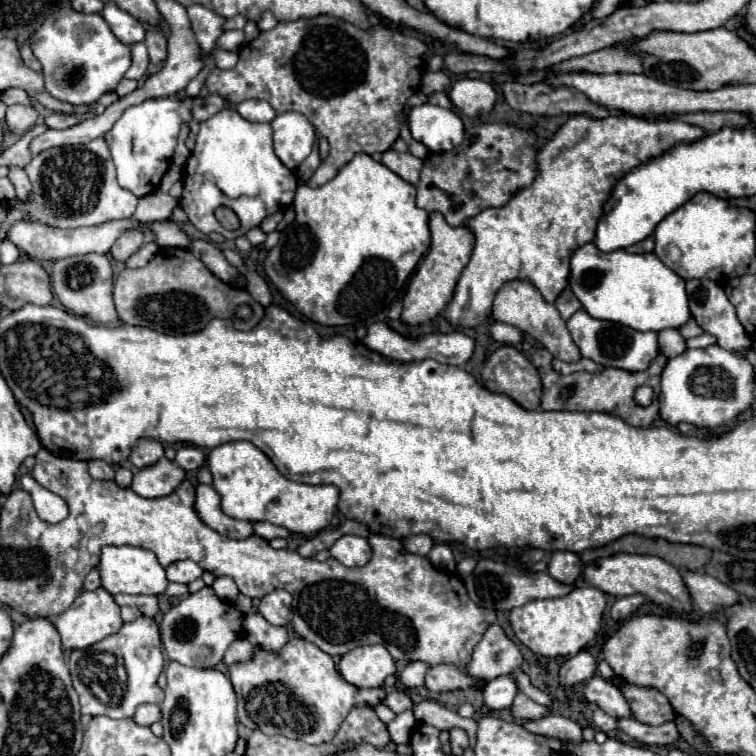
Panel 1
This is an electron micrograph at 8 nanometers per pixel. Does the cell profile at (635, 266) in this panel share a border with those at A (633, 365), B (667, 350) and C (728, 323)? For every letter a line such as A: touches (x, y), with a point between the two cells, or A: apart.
A: touches (617, 322)
B: touches (668, 328)
C: touches (688, 299)

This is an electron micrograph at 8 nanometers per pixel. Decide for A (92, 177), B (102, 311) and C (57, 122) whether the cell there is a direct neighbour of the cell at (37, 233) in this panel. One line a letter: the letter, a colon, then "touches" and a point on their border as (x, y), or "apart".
A: touches (75, 227)
B: touches (79, 255)
C: apart

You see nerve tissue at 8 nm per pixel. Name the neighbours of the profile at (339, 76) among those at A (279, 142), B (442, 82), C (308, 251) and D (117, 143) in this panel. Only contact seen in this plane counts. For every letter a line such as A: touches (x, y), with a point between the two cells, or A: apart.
A: touches (302, 115)
B: touches (421, 79)
C: touches (338, 171)
D: touches (218, 95)

